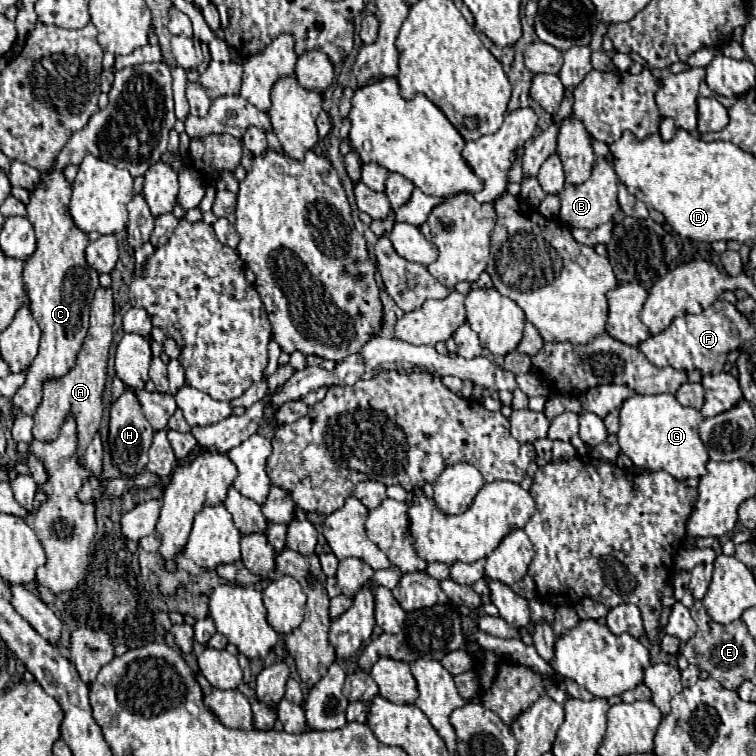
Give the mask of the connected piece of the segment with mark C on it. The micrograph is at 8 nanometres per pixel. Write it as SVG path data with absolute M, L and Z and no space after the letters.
M47 172L39 186L31 192L31 202L27 204L27 218L37 234L37 250L25 262L23 282L29 298L31 316L41 328L39 354L27 368L25 384L15 392L11 404L11 418L19 412L33 416L43 398L43 384L53 378L65 376L75 366L75 356L83 346L89 328L89 304L95 290L99 288L99 276L91 276L93 268L87 268L85 248L89 244L87 234L81 232L67 210L71 198L71 184L65 180L63 172Z

